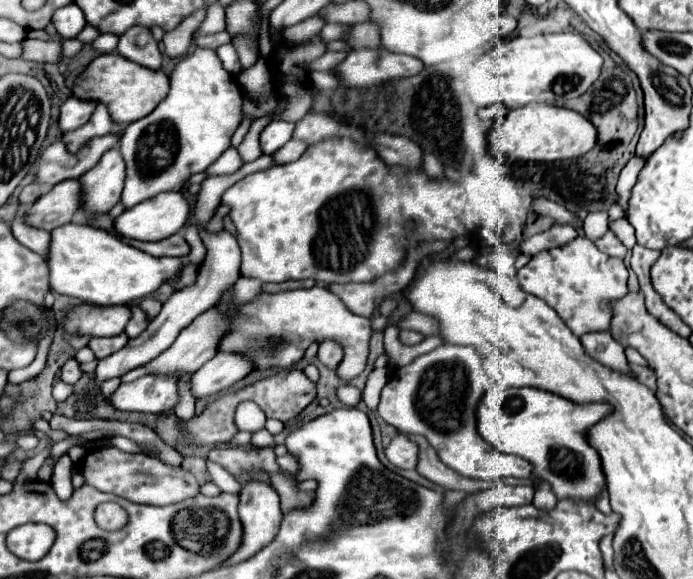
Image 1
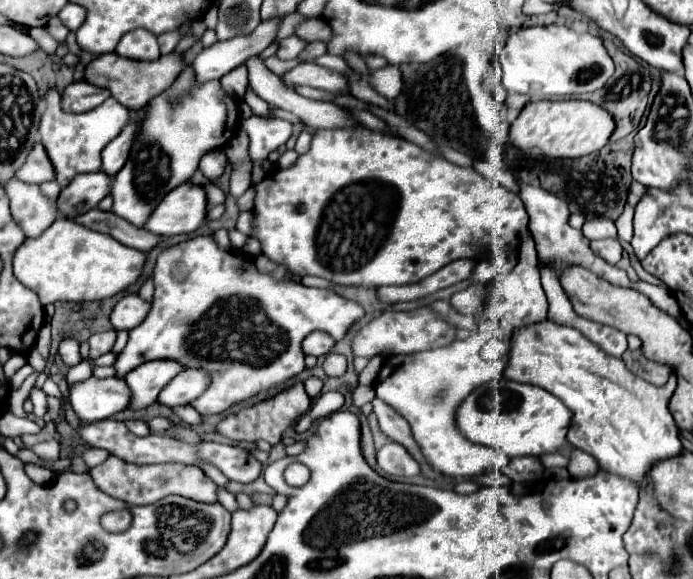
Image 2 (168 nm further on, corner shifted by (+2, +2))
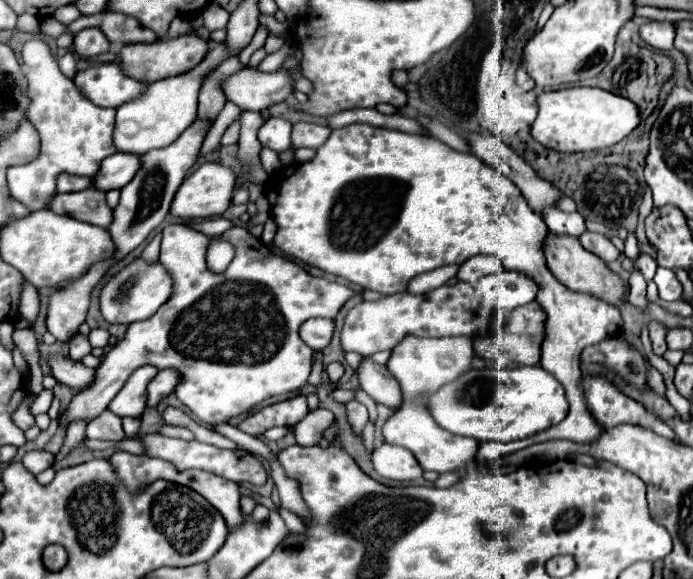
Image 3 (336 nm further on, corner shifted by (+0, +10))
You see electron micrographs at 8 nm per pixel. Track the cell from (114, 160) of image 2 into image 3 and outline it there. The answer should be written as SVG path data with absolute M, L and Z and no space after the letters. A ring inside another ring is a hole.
M218 46L210 50L200 66L194 70L170 76L150 84L148 94L120 106L116 110L116 128L114 128L114 144L120 152L128 154L146 154L152 148L164 148L172 144L192 122L196 122L196 108L198 108L198 90L202 86L202 76L222 64L228 58L226 46Z

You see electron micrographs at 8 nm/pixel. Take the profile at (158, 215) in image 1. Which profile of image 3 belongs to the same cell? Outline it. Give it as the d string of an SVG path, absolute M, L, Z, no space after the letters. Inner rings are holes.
M206 162L196 172L192 172L182 186L178 188L170 214L180 218L212 218L224 214L232 204L232 192L236 188L236 174L232 168L218 164L218 162Z

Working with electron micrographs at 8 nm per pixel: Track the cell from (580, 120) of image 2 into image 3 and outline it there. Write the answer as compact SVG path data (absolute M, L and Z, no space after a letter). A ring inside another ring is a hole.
M572 86L538 96L538 116L530 132L540 144L558 152L590 152L618 144L638 124L638 106L628 98L602 88Z

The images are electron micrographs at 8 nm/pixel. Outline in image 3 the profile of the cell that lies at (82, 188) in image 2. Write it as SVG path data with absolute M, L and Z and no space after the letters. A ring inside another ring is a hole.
M116 152L102 162L100 172L94 176L94 188L104 192L112 188L124 188L136 176L136 170L140 170L138 154Z

